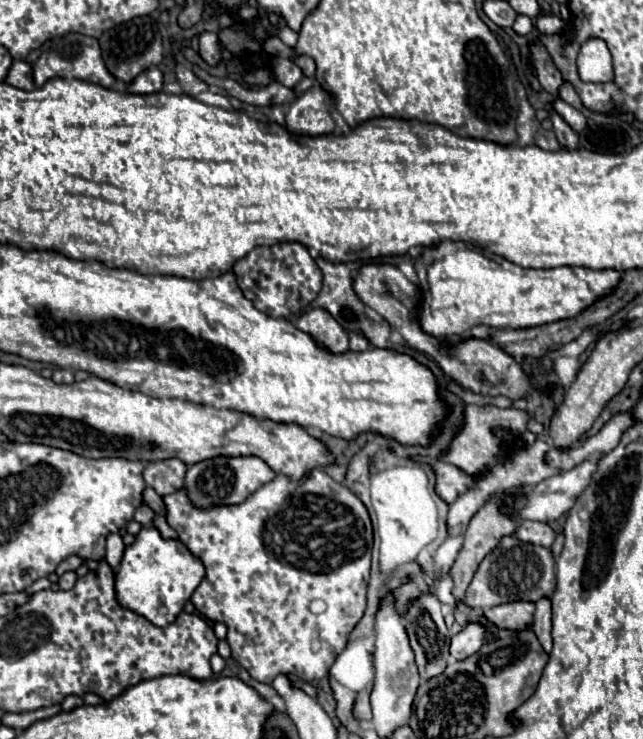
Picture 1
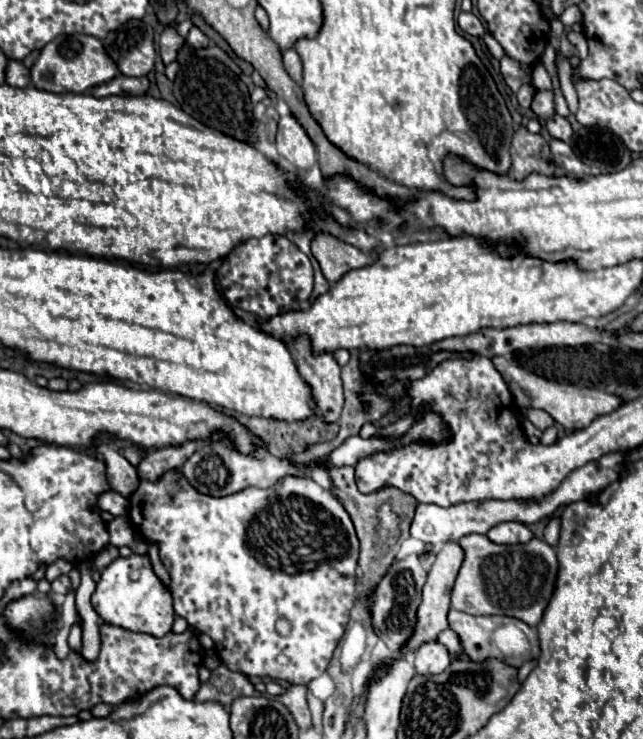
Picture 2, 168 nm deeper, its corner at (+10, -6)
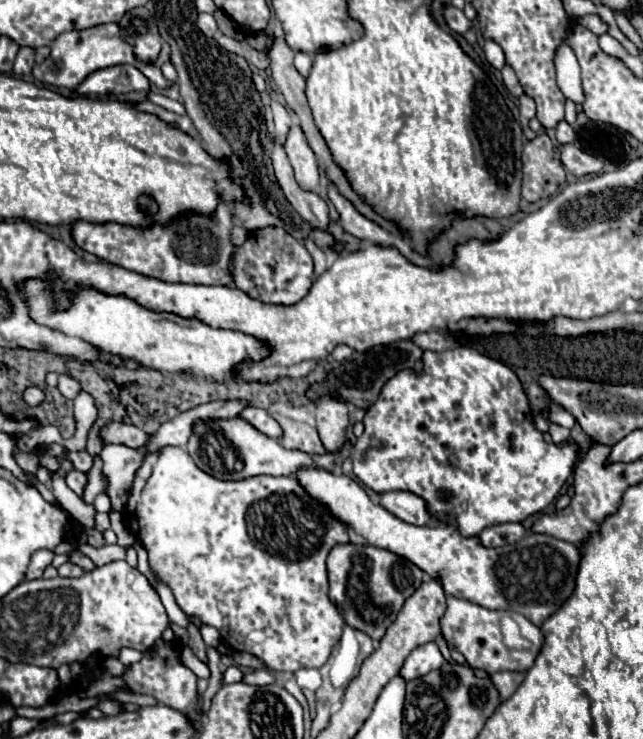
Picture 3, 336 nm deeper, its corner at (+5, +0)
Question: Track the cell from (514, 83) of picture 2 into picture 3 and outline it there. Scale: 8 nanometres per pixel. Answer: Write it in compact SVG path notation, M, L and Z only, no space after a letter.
M508 64L502 68L502 78L504 78L504 84L506 84L506 88L508 88L508 92L510 92L512 96L520 98L520 96L524 94L524 90L522 90L518 78L516 78L516 72L514 72Z

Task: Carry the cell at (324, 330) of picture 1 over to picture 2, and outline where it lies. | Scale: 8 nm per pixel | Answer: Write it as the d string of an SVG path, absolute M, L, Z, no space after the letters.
M301 336L293 344L293 360L301 378L309 384L311 396L317 404L325 422L337 422L343 408L343 386L341 386L341 368L335 358L327 354L313 356L309 338Z

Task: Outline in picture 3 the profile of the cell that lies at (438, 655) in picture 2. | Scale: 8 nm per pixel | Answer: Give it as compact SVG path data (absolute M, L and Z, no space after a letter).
M428 642L428 644L422 644L418 646L404 662L402 670L400 670L400 676L404 680L412 680L412 678L420 678L436 668L440 668L444 664L444 656L438 648L436 642Z

